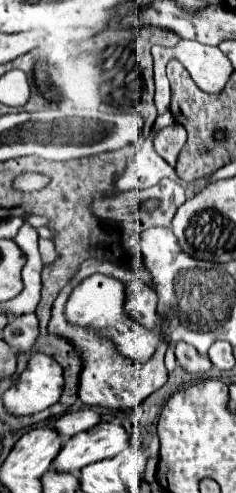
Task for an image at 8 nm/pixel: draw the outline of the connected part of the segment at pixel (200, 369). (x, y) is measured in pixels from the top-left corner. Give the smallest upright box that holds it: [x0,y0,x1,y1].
[175,341,211,373]

